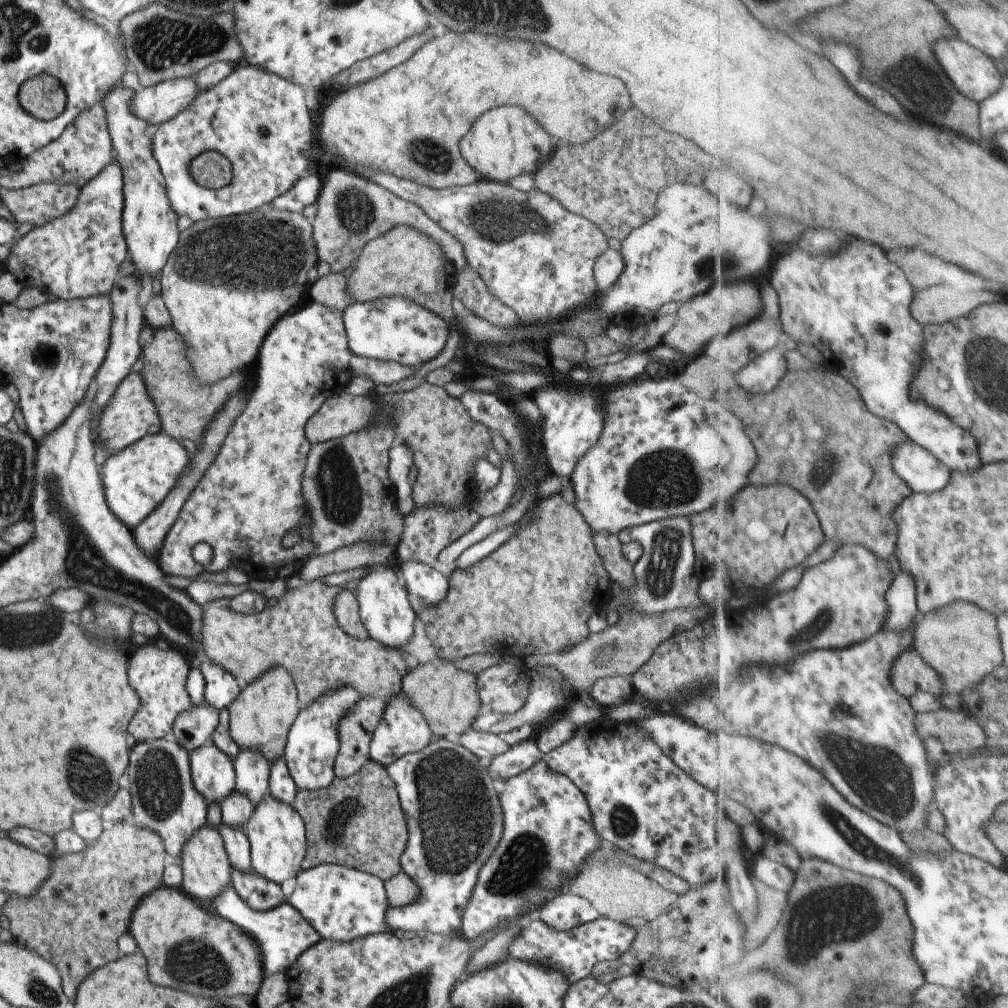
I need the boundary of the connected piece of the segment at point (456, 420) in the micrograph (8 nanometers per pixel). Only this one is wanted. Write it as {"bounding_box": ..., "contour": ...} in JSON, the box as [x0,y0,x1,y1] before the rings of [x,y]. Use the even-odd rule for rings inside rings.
{"bounding_box":[381,381,492,508],"contour":[[[427,381],[422,382],[410,392],[398,392],[381,395],[382,410],[390,410],[390,420],[396,422],[396,441],[406,444],[412,450],[414,466],[418,470],[418,476],[411,485],[411,495],[415,508],[424,506],[442,506],[442,508],[460,508],[473,497],[473,489],[470,486],[472,478],[472,462],[476,458],[487,458],[487,452],[492,448],[492,437],[489,429],[472,420],[462,406],[460,398],[453,398],[443,386],[432,385]]]}

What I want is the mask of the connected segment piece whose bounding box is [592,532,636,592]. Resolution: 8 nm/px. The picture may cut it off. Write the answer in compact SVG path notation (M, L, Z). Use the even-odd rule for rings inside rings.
M602 532L602 534L594 534L592 542L597 548L596 552L602 557L610 581L618 583L623 592L630 592L636 584L634 566L624 558L619 536Z

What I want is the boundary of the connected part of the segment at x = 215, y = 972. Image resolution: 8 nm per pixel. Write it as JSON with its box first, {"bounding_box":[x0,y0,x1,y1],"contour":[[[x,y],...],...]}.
{"bounding_box":[128,884,264,996],"contour":[[[162,884],[136,905],[128,932],[148,960],[154,984],[178,988],[196,996],[254,996],[264,979],[258,944],[213,908],[204,906],[182,889]]]}

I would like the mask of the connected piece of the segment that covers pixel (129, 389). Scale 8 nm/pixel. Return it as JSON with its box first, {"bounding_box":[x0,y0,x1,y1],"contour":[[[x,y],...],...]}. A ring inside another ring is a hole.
{"bounding_box":[91,372,162,457],"contour":[[[132,372],[120,382],[116,392],[112,394],[112,400],[102,408],[102,414],[98,418],[98,424],[91,436],[93,443],[101,451],[104,448],[104,455],[109,457],[112,451],[119,453],[121,450],[132,446],[146,435],[154,435],[162,431],[162,424],[156,412],[156,405],[148,396],[144,378],[138,372]]]}

